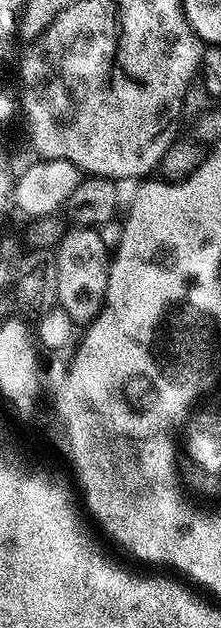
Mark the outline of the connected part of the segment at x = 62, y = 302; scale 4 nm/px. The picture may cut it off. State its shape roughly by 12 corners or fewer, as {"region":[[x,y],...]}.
{"region":[[71,226],[54,249],[57,304],[99,315],[112,257],[102,231]]}

